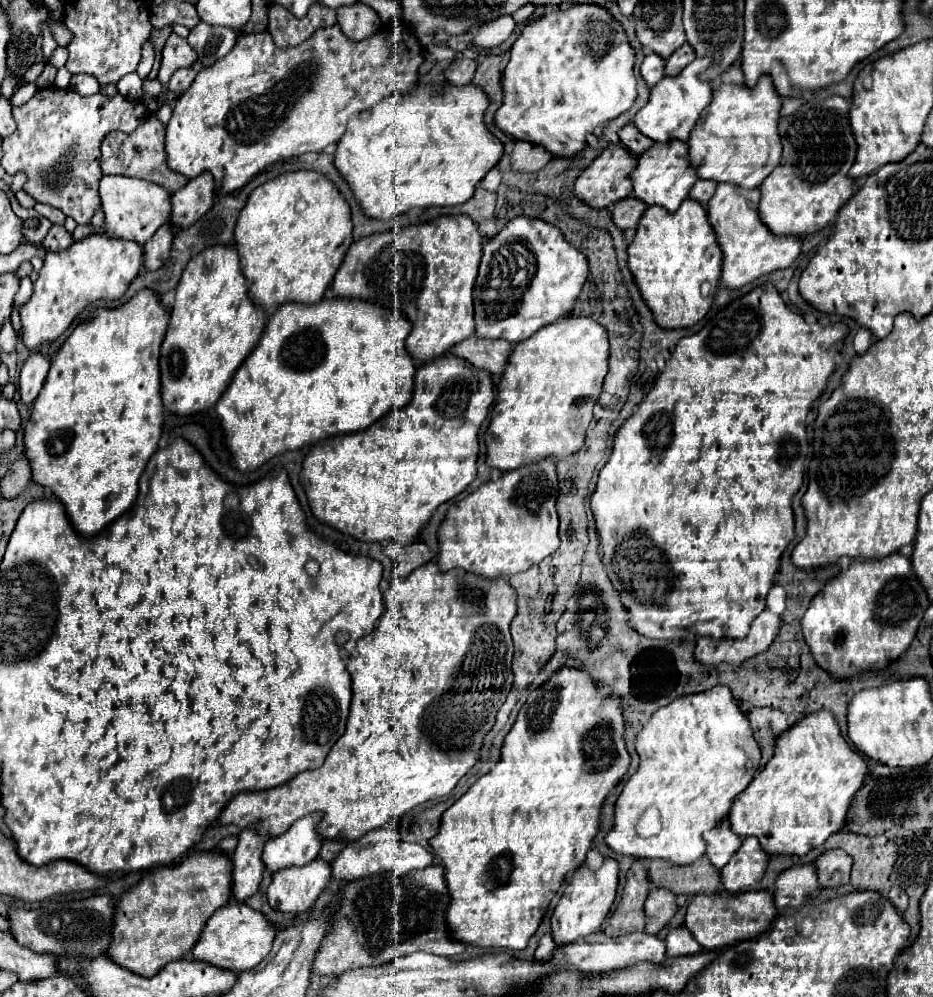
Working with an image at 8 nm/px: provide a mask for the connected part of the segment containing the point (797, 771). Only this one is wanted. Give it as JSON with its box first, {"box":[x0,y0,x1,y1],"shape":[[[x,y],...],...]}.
{"box":[728,710,868,856],"shape":[[[826,710],[808,714],[800,718],[794,726],[790,726],[786,732],[782,732],[780,740],[776,742],[772,760],[764,766],[762,772],[756,774],[756,778],[748,784],[748,788],[734,800],[728,814],[732,830],[742,838],[756,836],[768,854],[804,856],[812,848],[824,844],[834,832],[842,830],[852,796],[864,784],[866,772],[868,772],[866,760],[856,750],[852,750],[850,744],[844,740],[834,714]]]}

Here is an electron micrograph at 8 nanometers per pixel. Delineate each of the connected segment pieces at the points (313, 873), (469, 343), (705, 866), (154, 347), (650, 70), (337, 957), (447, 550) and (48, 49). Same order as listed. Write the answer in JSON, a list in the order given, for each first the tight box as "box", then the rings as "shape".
[{"box":[268,858,332,912],"shape":[[[316,858],[306,866],[288,866],[278,870],[268,886],[270,906],[284,912],[306,912],[326,890],[332,878],[330,862]]]},{"box":[450,336,512,374],"shape":[[[470,336],[468,340],[462,340],[460,344],[450,348],[450,354],[468,360],[476,368],[488,370],[490,374],[498,374],[504,370],[510,352],[512,344],[508,344],[506,340],[488,340],[480,336]]]},{"box":[646,858,722,896],"shape":[[[702,858],[688,868],[676,868],[668,860],[646,860],[648,878],[654,886],[670,888],[674,894],[694,896],[700,892],[720,892],[722,880],[716,866]]]},{"box":[24,288,170,536],"shape":[[[142,288],[120,308],[100,308],[92,320],[78,324],[52,360],[46,384],[34,402],[30,424],[24,426],[32,478],[54,492],[82,536],[94,536],[136,502],[138,480],[158,448],[164,422],[158,360],[168,320],[170,314],[160,296]]]},{"box":[640,54,666,88],"shape":[[[648,54],[640,66],[640,74],[646,80],[646,84],[652,88],[654,84],[658,84],[664,78],[664,64],[666,60],[656,56],[656,54]]]},{"box":[312,866,466,976],"shape":[[[444,866],[398,876],[378,874],[354,880],[346,886],[342,904],[334,916],[334,932],[324,940],[320,956],[312,966],[314,974],[340,976],[364,966],[388,964],[412,952],[428,952],[444,958],[458,956],[466,950],[464,942],[452,938],[444,918],[450,906],[450,894],[444,878]]]},{"box":[440,458,560,578],"shape":[[[554,458],[502,472],[498,480],[482,484],[460,502],[454,502],[440,524],[440,568],[464,568],[484,578],[510,578],[552,556],[560,548],[556,498]]]},{"box":[42,32,58,64],"shape":[[[44,32],[44,36],[42,36],[42,38],[44,38],[44,42],[42,42],[42,56],[44,56],[44,58],[42,58],[42,62],[44,62],[44,64],[48,64],[48,58],[52,56],[52,52],[56,50],[56,46],[58,46],[58,44],[54,42],[54,38],[52,38],[52,34],[50,34],[50,32]]]}]

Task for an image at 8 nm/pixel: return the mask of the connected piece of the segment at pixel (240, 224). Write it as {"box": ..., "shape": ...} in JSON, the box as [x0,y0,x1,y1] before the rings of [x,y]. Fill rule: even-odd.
{"box":[234,170,352,310],"shape":[[[314,170],[286,172],[258,186],[248,196],[234,230],[250,296],[264,310],[284,302],[318,302],[352,242],[350,204],[332,180]]]}

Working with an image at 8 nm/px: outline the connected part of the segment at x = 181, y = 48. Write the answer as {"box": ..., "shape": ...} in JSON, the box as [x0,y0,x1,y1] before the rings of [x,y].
{"box":[152,34,196,114],"shape":[[[172,34],[164,46],[164,52],[162,52],[162,66],[160,66],[160,72],[158,72],[158,80],[162,84],[162,94],[158,96],[158,106],[152,114],[158,114],[160,106],[166,104],[166,94],[168,94],[168,82],[170,76],[178,70],[178,68],[188,68],[196,62],[196,52],[188,46],[188,42],[176,34]]]}

